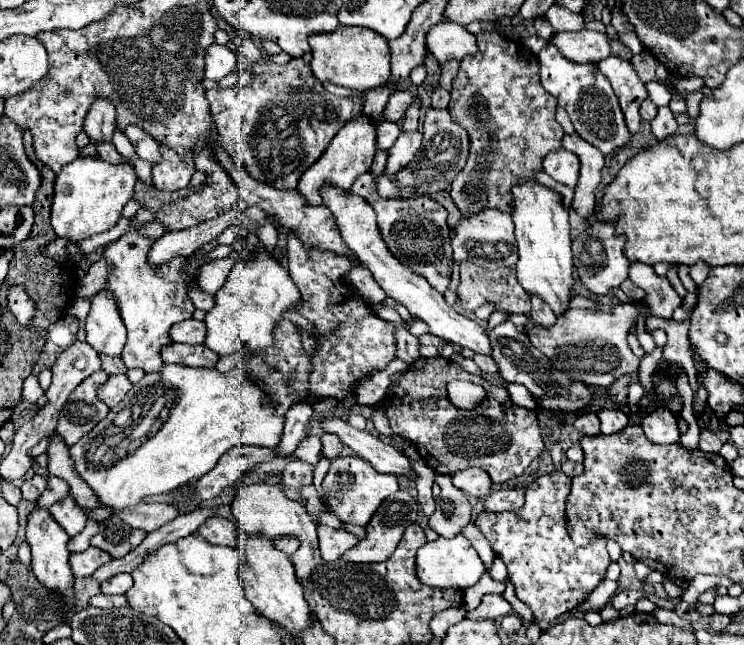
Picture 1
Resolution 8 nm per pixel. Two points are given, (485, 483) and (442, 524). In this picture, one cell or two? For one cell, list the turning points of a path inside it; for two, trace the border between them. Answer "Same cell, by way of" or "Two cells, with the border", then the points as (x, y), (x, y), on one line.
Two cells, with the border (450, 475), (452, 483), (457, 488), (459, 488), (459, 490), (462, 490), (471, 499)

